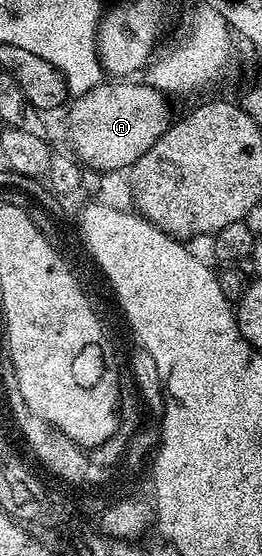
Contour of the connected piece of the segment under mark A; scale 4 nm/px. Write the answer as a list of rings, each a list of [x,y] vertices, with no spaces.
[[[104,81],[89,93],[78,96],[70,104],[71,112],[67,115],[67,131],[71,134],[69,146],[80,164],[89,166],[98,173],[105,171],[126,172],[167,132],[173,122],[171,107],[160,92],[147,81]]]

